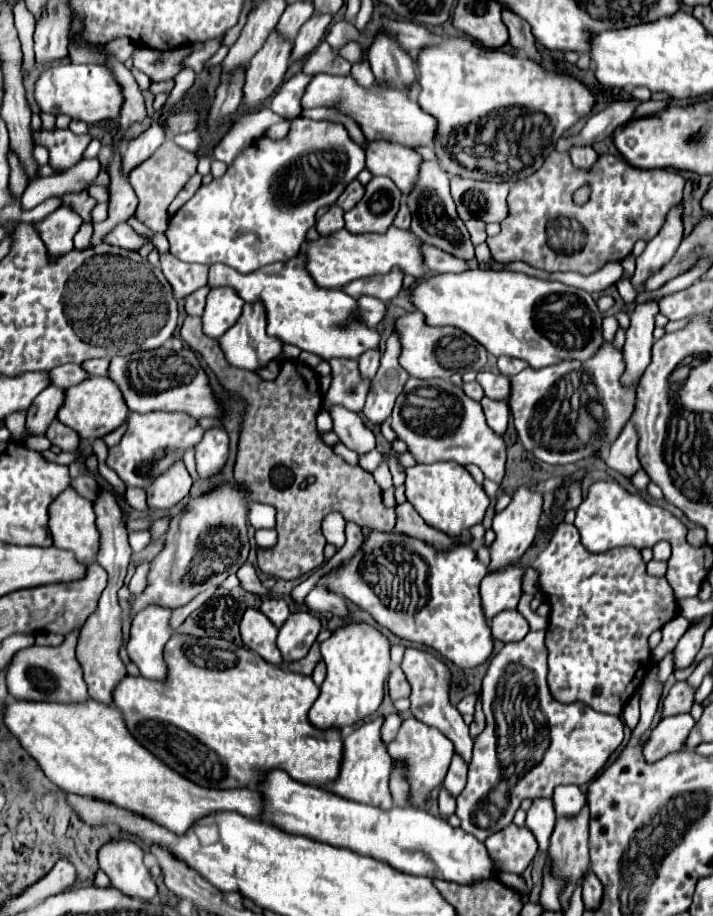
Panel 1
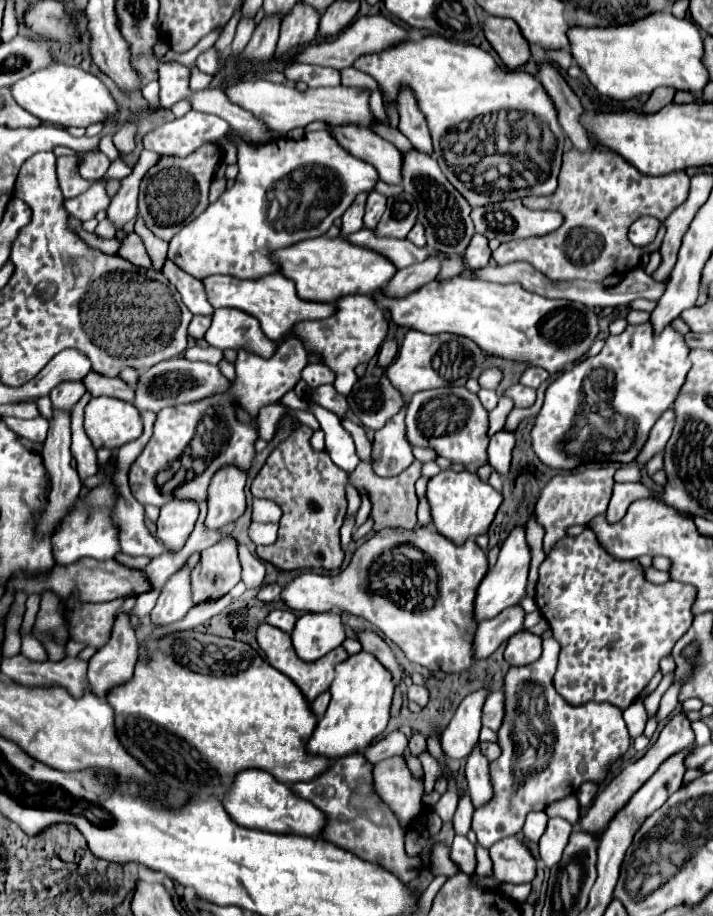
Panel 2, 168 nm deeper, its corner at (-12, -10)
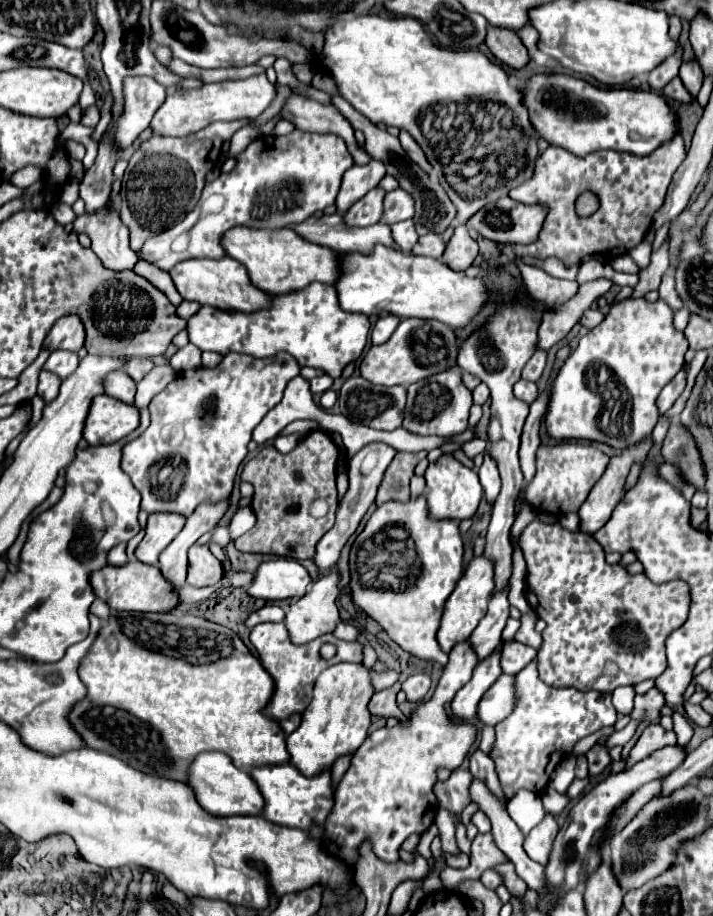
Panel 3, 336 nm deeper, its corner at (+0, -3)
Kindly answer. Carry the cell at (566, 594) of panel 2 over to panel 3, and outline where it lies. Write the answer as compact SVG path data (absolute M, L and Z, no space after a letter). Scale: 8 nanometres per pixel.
M532 521L522 537L520 537L520 547L522 547L522 553L524 553L524 559L526 559L526 599L532 607L532 611L546 621L546 629L542 631L542 649L538 653L538 671L540 671L540 679L550 685L550 687L558 687L558 689L564 689L564 687L574 687L578 691L602 691L602 693L612 693L616 687L620 685L636 685L644 679L656 679L664 669L666 669L666 653L664 653L664 639L674 631L678 629L686 617L688 617L688 609L690 609L690 589L684 581L680 579L674 579L674 581L666 581L666 583L652 583L644 573L640 575L630 575L626 573L626 569L622 565L610 565L606 563L604 559L604 549L600 547L600 543L592 537L592 535L586 535L586 533L572 533L568 529L564 529L560 523L556 525L544 525L540 521Z

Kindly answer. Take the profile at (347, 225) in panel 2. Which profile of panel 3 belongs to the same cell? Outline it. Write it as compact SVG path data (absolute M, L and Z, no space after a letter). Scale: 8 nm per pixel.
M372 159L368 165L354 165L344 173L340 193L336 197L336 209L340 213L346 213L360 197L364 197L372 187L380 183L380 179L386 175L384 165L376 159Z

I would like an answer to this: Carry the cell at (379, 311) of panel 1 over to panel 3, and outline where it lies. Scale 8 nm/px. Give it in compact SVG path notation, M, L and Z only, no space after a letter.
M312 283L290 295L276 295L272 299L272 307L264 311L238 313L204 305L188 319L190 343L194 343L200 351L214 351L220 355L236 351L252 357L270 357L286 351L302 367L308 365L322 369L334 379L340 377L342 369L350 361L356 361L362 355L368 331L368 317L362 313L342 311L334 285L324 283Z

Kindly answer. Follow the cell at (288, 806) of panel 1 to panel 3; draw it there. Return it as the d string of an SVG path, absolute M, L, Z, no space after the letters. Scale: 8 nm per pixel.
M200 753L190 767L188 785L192 785L198 803L212 815L262 815L264 811L264 797L260 795L256 781L248 771L236 769L236 765L232 765L232 759L224 753Z

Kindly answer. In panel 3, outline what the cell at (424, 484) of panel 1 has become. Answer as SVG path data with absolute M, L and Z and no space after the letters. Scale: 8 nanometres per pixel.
M442 455L438 461L430 463L426 469L426 499L428 499L428 513L432 519L470 519L474 517L482 497L484 489L478 481L478 475L464 467L460 461L456 461L452 455Z

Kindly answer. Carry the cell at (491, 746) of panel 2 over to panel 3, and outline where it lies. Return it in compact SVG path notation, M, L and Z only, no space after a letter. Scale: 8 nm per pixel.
M476 749L470 755L470 773L474 777L482 779L492 789L492 793L496 793L500 799L504 799L504 793L500 789L498 777L496 777L496 771L494 771L494 761L482 749Z

